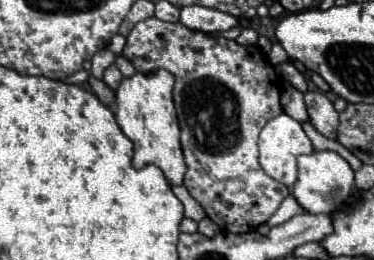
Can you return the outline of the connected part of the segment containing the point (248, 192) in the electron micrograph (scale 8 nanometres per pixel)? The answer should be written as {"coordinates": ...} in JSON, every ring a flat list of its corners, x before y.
{"coordinates":[[147,18,133,26,127,36,127,44,123,48,123,56,127,56,137,72,149,74,157,68,165,68,175,76,175,108,181,126,181,148,187,164,187,172,183,178,189,194,203,206,205,214,223,230,231,234,251,232,257,226,265,224,269,216,279,208,279,204,289,196,285,184,267,176,257,158,257,138,261,128,283,112,279,104,279,76,275,68,263,58,257,46,241,46,235,40,227,40,223,36,211,38,203,32,187,30,181,22,171,24,159,18]]}

